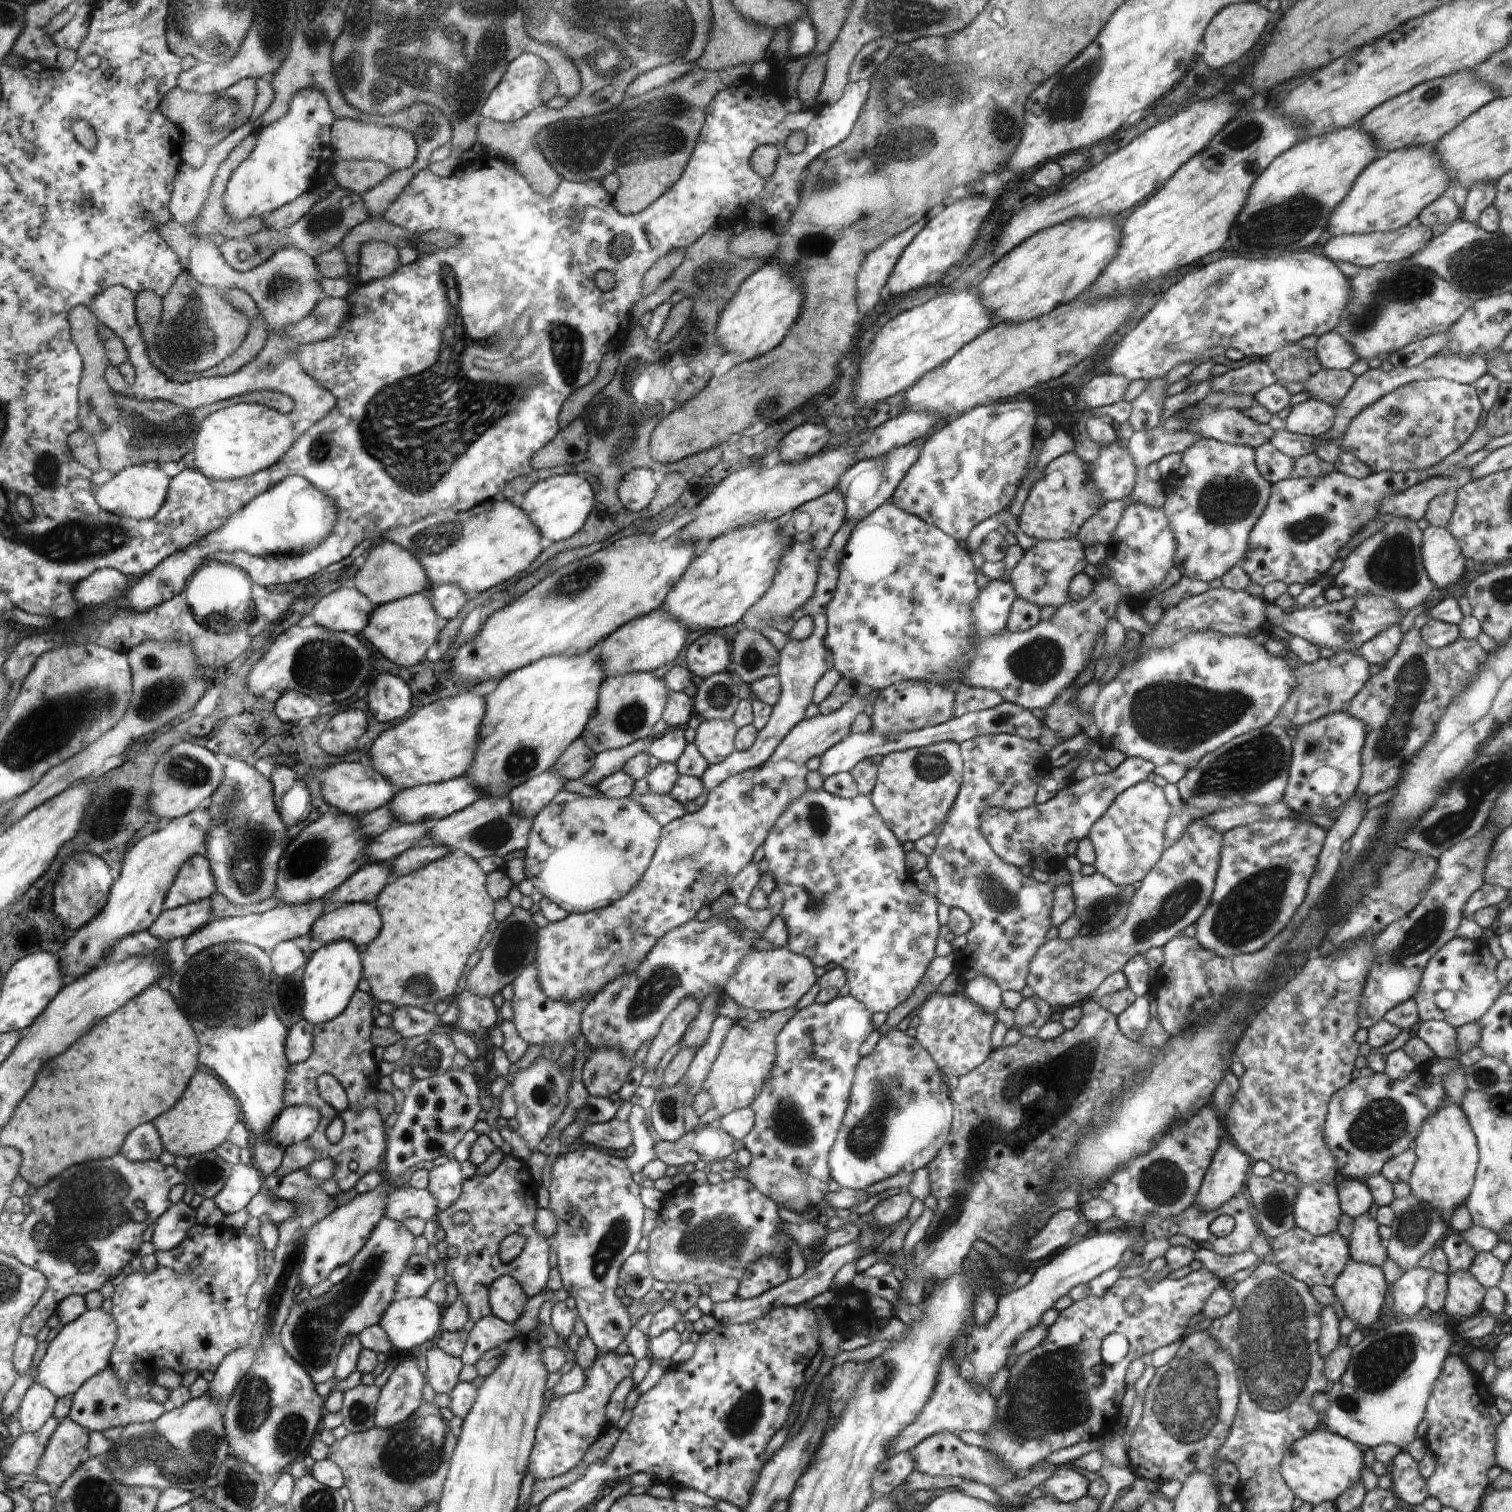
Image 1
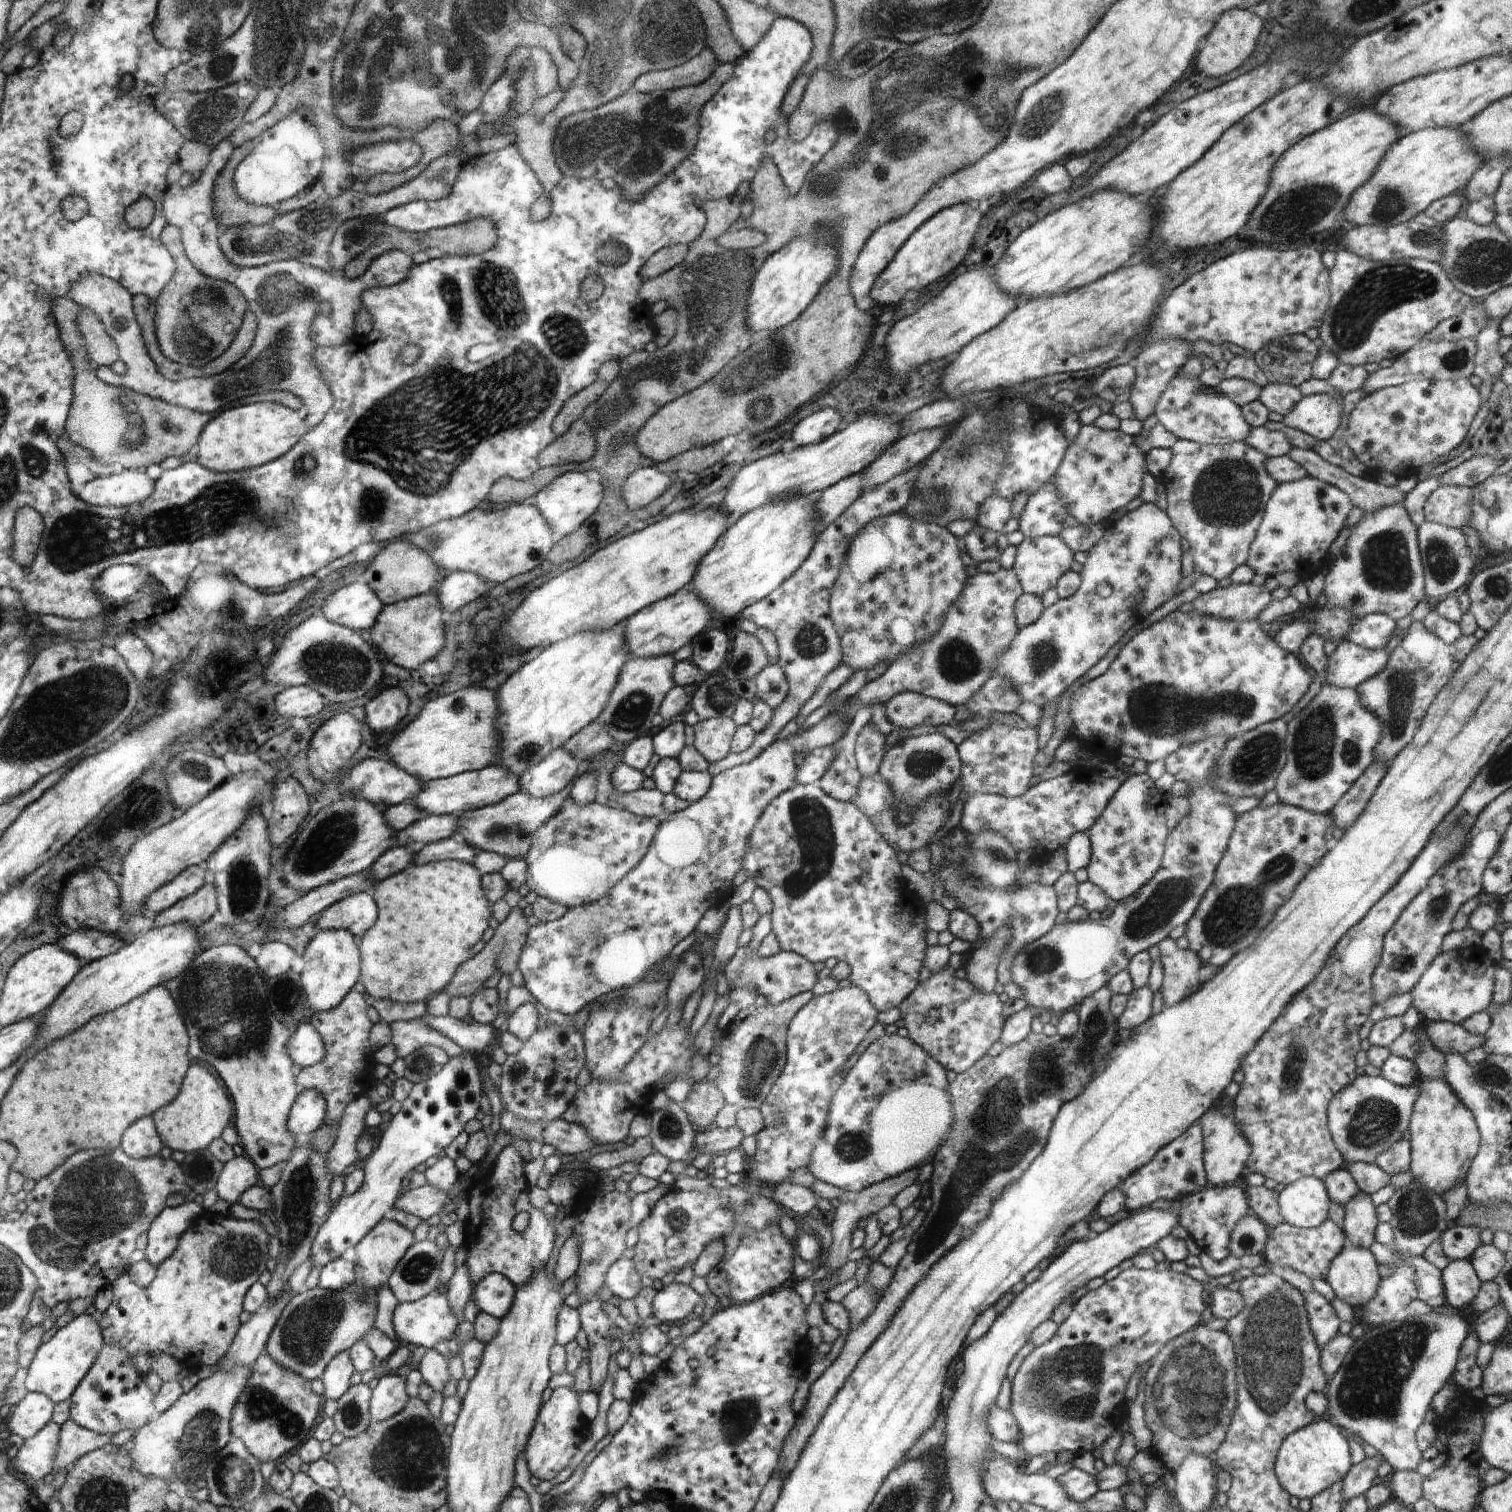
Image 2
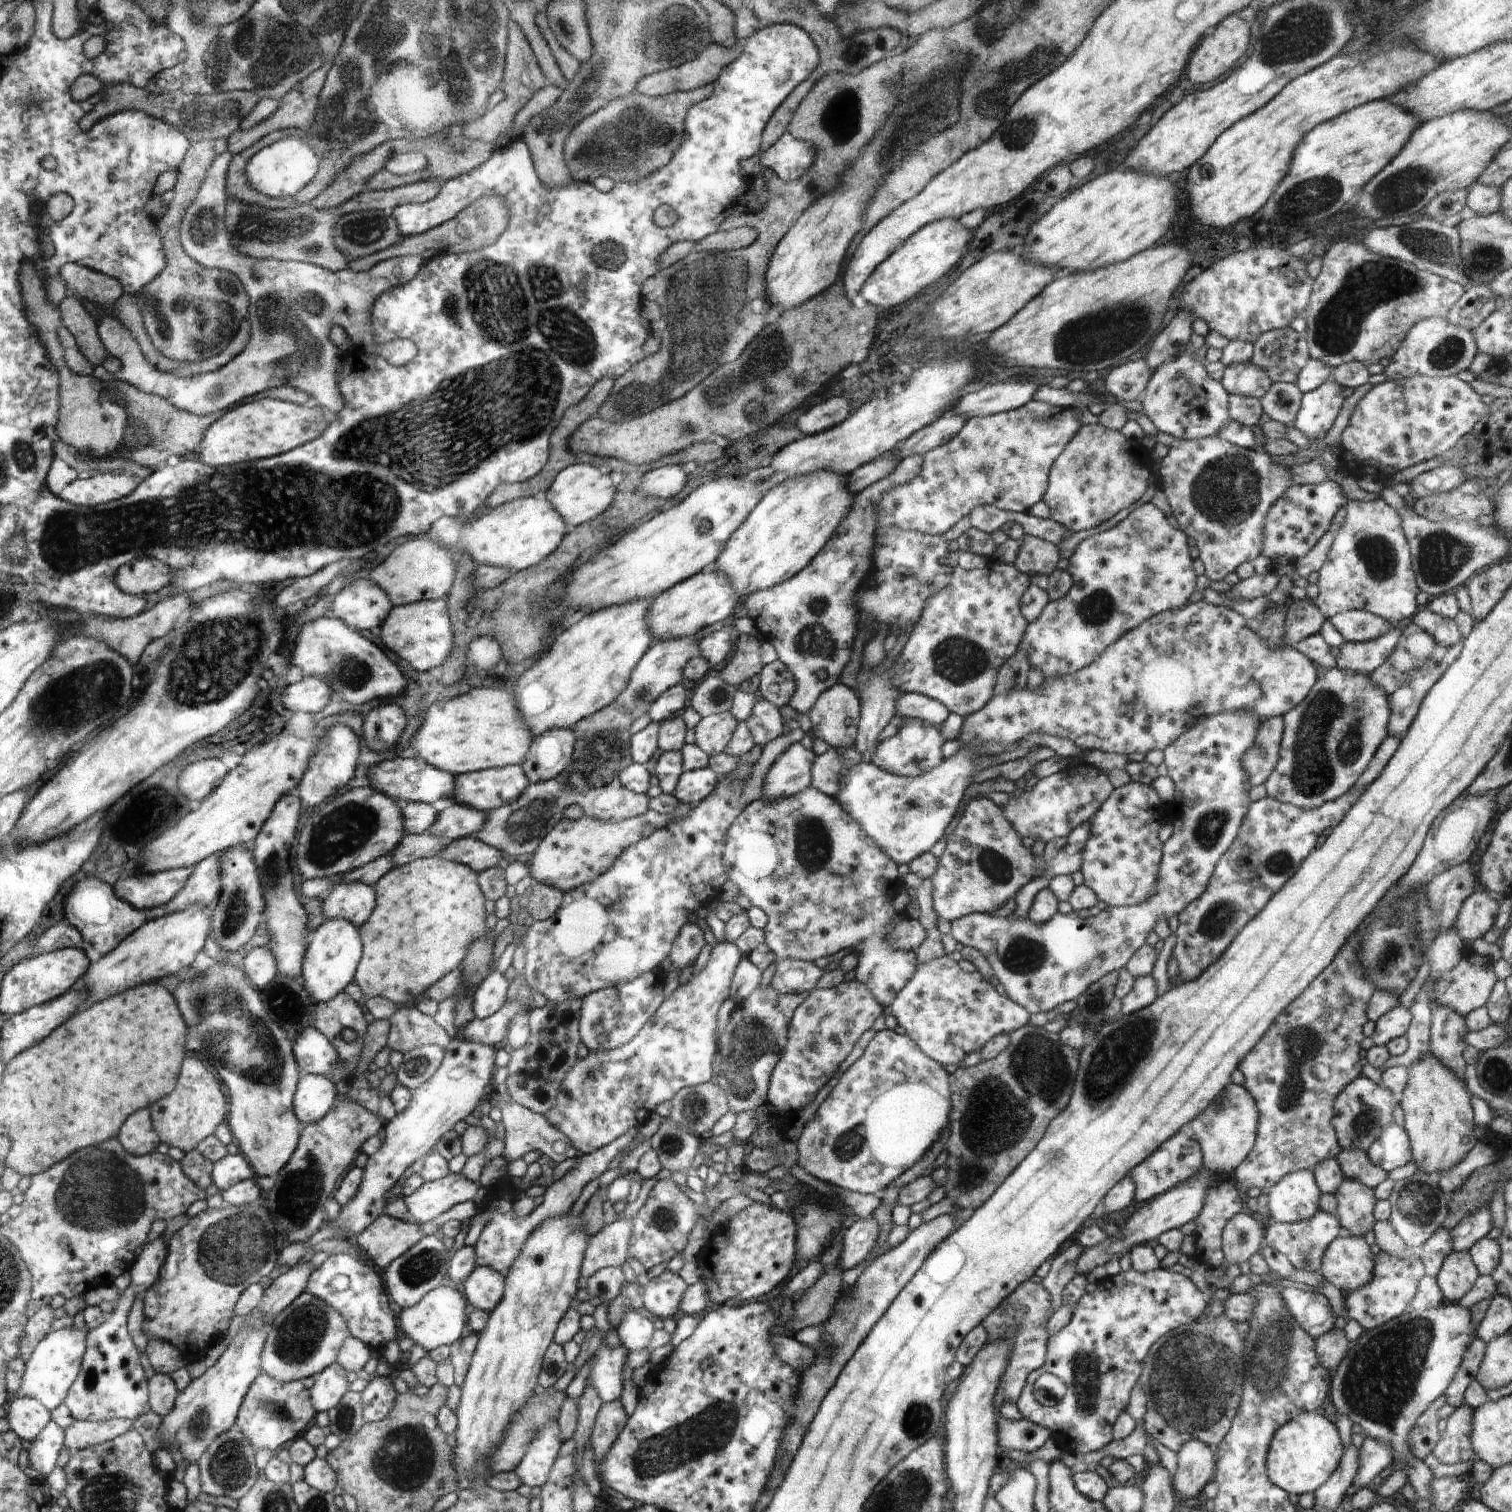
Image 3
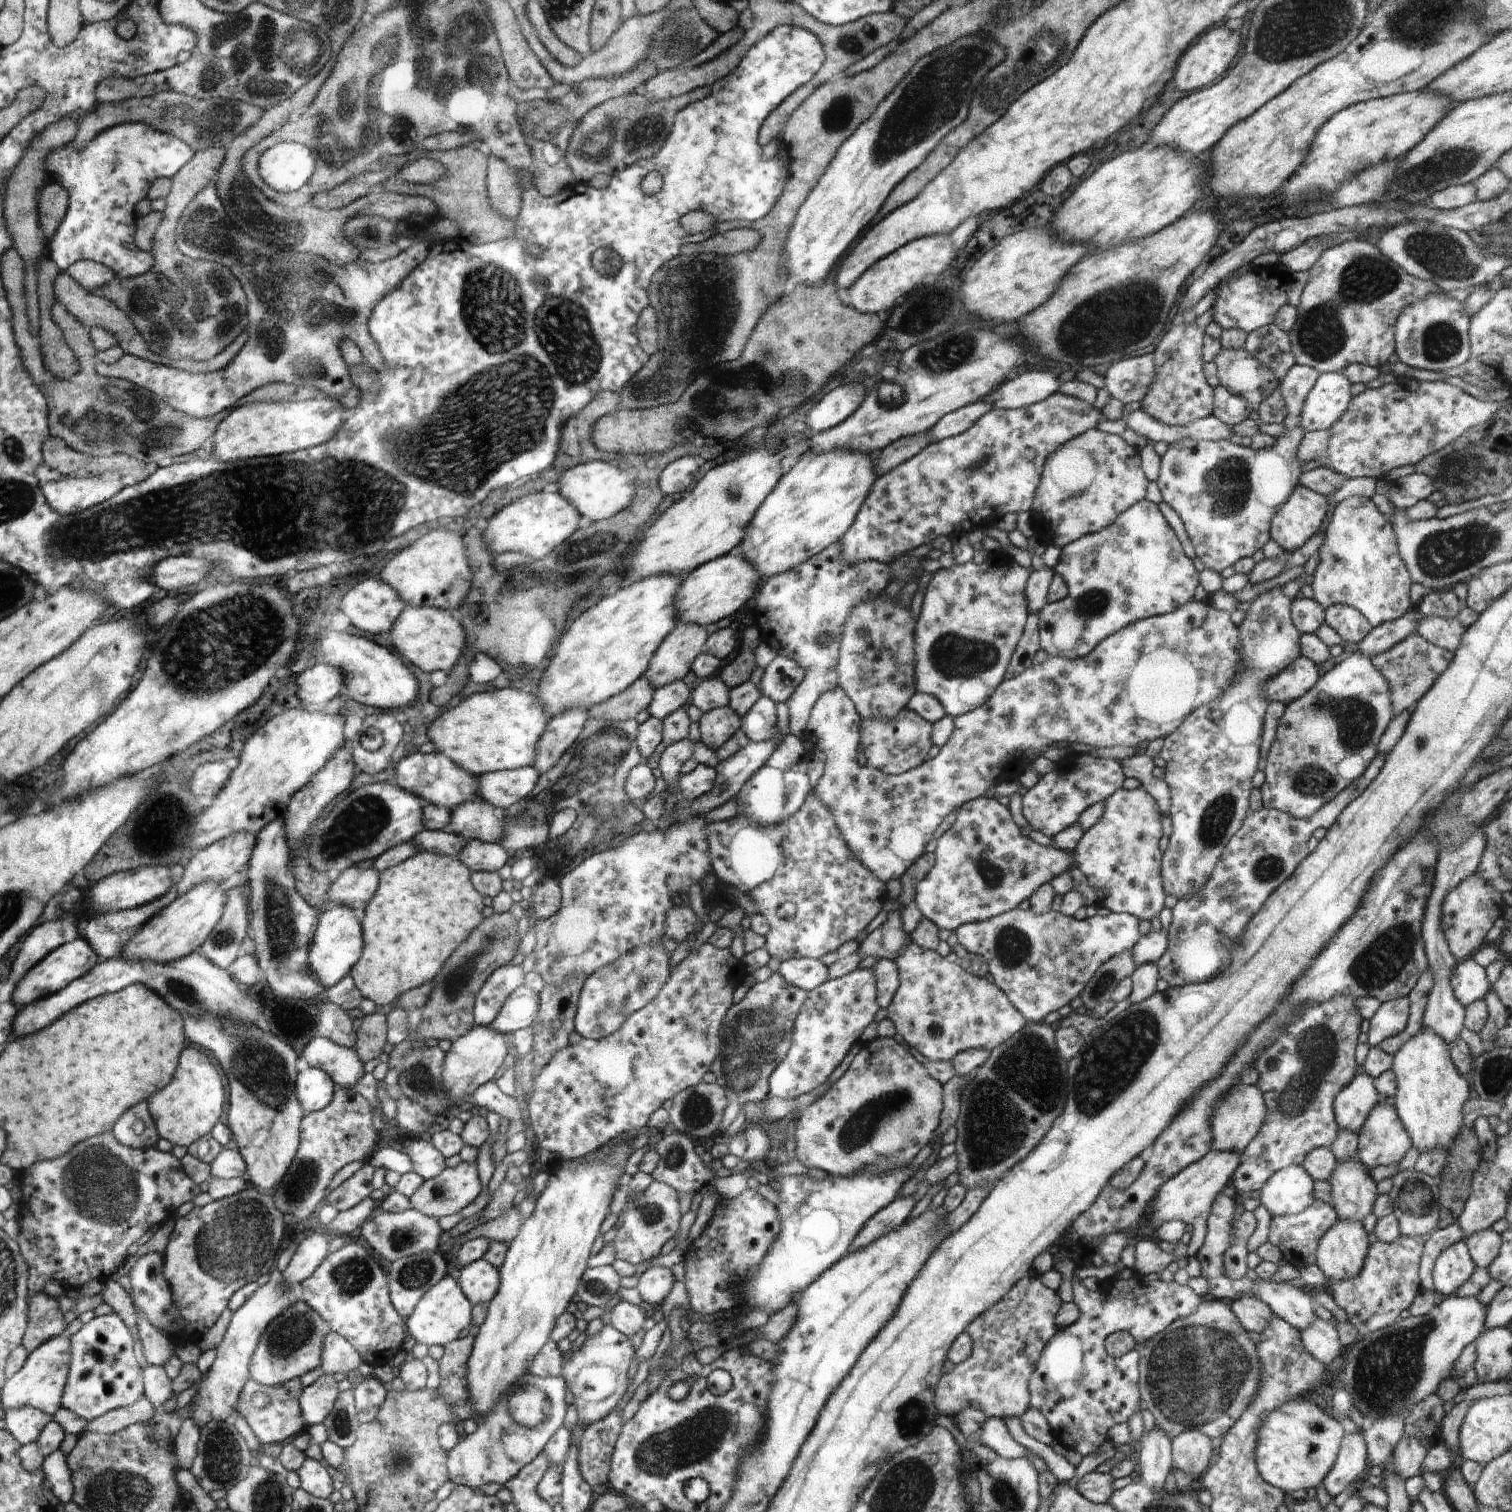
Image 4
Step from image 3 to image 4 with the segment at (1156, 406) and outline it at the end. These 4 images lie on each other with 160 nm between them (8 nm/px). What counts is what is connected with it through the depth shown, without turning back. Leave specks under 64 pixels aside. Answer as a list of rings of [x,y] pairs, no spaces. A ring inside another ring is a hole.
[[[1176,321],[1170,324],[1153,352],[1156,364],[1156,378],[1144,396],[1141,410],[1158,418],[1167,426],[1184,426],[1212,415],[1214,390],[1206,382],[1203,374],[1203,339],[1204,334],[1196,322],[1186,324]]]

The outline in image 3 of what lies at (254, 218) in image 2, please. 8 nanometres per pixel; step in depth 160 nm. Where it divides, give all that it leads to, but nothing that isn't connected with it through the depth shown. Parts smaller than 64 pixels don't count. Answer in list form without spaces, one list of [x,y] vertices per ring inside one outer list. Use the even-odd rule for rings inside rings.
[[[284,130],[284,132],[272,132],[268,134],[266,138],[262,138],[262,142],[258,142],[258,146],[250,146],[250,150],[244,150],[242,154],[236,154],[230,162],[230,168],[228,168],[228,178],[226,178],[226,192],[228,192],[228,198],[234,198],[234,200],[240,200],[240,202],[250,202],[250,204],[260,204],[260,206],[266,206],[266,208],[290,208],[290,206],[296,206],[290,198],[268,198],[268,196],[262,196],[258,194],[250,184],[248,184],[248,178],[244,174],[244,168],[246,168],[246,162],[250,160],[250,156],[254,156],[256,152],[260,152],[264,146],[276,142],[278,138],[284,138],[284,136],[294,136],[294,134],[302,134],[300,130]]]

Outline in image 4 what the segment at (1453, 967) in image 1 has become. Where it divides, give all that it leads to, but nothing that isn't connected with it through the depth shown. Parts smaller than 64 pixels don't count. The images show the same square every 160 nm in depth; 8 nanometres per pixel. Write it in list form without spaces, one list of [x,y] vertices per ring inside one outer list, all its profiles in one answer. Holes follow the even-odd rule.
[[[1473,957],[1459,960],[1451,978],[1454,996],[1463,1007],[1483,999],[1491,990],[1486,970]]]

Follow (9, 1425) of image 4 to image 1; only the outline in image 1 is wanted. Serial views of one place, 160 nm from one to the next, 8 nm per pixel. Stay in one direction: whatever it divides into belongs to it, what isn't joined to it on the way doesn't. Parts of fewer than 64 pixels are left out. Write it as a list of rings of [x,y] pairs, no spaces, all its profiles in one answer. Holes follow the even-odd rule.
[[[33,1382],[30,1385],[30,1388],[24,1393],[14,1419],[20,1422],[20,1426],[22,1426],[24,1433],[36,1432],[46,1422],[46,1420],[56,1412],[57,1401],[58,1396],[48,1387]]]

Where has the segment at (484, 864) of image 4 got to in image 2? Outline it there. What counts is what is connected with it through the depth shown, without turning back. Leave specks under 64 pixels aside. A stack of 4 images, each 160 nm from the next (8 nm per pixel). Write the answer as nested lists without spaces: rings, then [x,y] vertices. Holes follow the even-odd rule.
[[[446,837],[438,842],[431,842],[423,846],[413,856],[413,862],[419,865],[454,859],[460,862],[472,863],[475,857],[473,846],[454,837]]]

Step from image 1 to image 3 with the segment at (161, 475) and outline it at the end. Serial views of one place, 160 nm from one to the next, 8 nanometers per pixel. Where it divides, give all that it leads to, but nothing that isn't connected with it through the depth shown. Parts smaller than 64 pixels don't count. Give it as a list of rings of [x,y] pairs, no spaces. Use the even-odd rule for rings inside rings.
[[[96,474],[88,480],[75,480],[69,483],[58,498],[76,506],[92,507],[104,502],[128,496],[138,482],[126,474]]]

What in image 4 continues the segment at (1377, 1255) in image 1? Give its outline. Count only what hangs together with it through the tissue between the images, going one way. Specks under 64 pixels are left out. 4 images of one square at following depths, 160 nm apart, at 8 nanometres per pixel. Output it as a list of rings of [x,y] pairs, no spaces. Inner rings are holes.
[[[1359,1159],[1354,1162],[1336,1162],[1328,1182],[1331,1187],[1329,1204],[1339,1218],[1363,1221],[1373,1212],[1377,1183]]]

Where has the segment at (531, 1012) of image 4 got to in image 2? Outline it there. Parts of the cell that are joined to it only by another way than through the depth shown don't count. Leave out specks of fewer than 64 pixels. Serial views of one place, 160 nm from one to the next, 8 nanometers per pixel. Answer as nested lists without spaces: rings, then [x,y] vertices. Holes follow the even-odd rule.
[[[450,1015],[435,1017],[424,1016],[425,1022],[434,1030],[443,1034],[461,1046],[466,1053],[486,1055],[486,1048],[496,1037],[497,1030],[492,1025],[474,1023],[467,1025],[463,1020],[454,1019]]]

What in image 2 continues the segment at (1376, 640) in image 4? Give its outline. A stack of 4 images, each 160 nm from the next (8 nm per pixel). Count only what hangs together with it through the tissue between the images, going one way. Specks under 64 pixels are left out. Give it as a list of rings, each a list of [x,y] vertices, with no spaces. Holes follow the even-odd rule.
[[[1343,640],[1332,654],[1327,656],[1326,685],[1354,689],[1366,679],[1378,674],[1389,660],[1382,649],[1373,651]]]

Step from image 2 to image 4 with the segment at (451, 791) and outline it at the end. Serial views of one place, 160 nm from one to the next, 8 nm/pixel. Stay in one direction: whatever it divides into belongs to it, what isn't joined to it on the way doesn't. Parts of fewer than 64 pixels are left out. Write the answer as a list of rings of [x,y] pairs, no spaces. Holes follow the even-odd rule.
[[[532,766],[486,773],[477,777],[476,796],[495,807],[508,809],[528,797],[539,778],[539,772]]]

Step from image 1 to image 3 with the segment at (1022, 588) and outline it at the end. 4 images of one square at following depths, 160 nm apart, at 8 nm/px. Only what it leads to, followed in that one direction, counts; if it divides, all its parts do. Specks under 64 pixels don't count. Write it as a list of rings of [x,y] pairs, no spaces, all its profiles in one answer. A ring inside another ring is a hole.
[[[1028,535],[1022,540],[1020,552],[1014,565],[1022,574],[1026,574],[1030,581],[1032,574],[1050,575],[1060,560],[1058,547],[1040,538]]]

